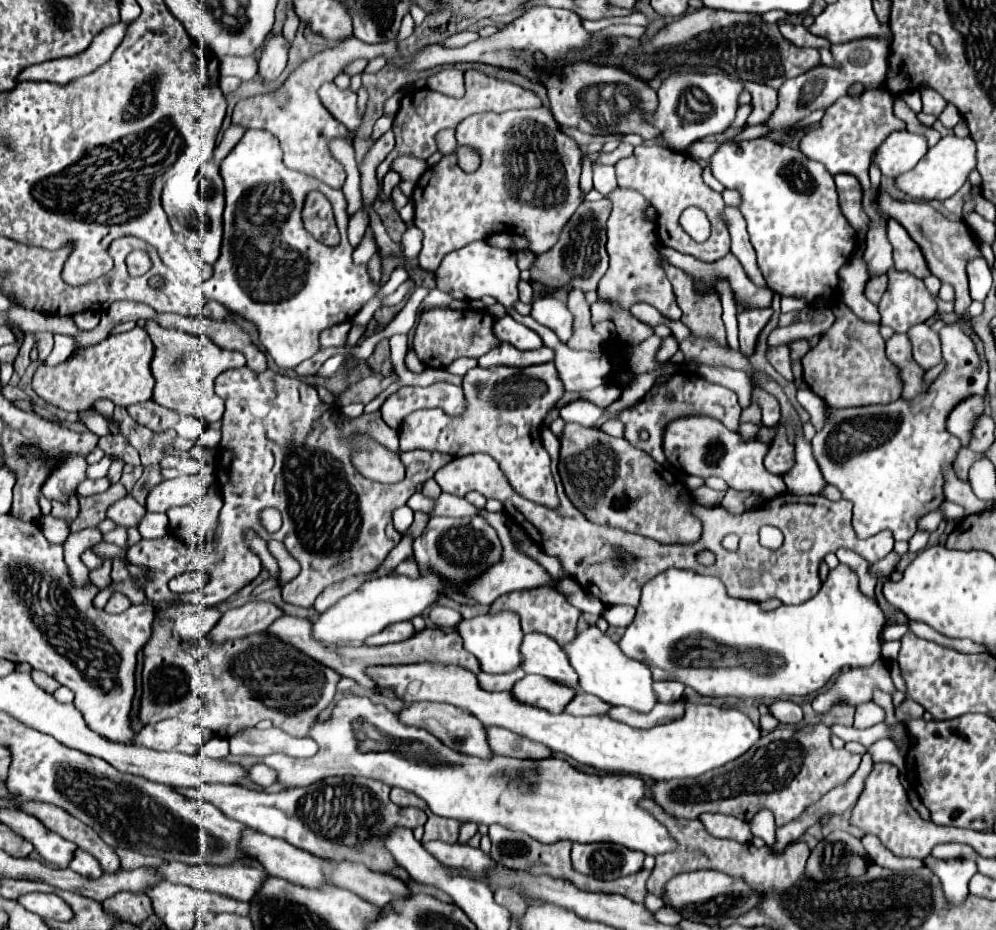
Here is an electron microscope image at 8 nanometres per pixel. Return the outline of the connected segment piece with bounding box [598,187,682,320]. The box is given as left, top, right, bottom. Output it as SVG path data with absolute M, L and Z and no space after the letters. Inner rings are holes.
M620 187L610 194L610 200L614 204L606 226L606 234L608 234L606 248L610 256L610 268L598 284L598 296L614 300L624 308L630 308L634 302L646 302L658 308L670 320L678 320L682 312L676 304L670 280L666 278L666 272L660 262L660 254L656 250L656 242L658 242L656 224L644 220L642 214L648 202L638 192Z

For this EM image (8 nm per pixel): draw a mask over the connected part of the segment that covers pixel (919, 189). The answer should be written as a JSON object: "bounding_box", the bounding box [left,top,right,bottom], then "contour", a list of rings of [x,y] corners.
{"bounding_box":[896,136,976,200],"contour":[[[944,136],[936,146],[932,146],[926,156],[918,162],[916,168],[896,178],[896,186],[916,200],[946,200],[954,196],[964,182],[968,180],[970,172],[976,170],[976,144],[972,138],[958,138],[958,136]]]}

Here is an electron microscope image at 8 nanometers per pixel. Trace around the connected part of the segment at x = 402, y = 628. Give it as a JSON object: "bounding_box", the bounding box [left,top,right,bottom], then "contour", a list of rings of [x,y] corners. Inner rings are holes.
{"bounding_box":[364,622,414,646],"contour":[[[396,622],[392,626],[386,626],[382,632],[368,636],[364,644],[368,646],[382,646],[382,644],[392,644],[392,642],[402,642],[414,634],[412,622]]]}

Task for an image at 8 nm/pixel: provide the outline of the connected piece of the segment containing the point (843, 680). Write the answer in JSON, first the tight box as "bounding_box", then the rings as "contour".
{"bounding_box":[812,656,896,712],"contour":[[[882,656],[872,666],[842,672],[828,692],[822,692],[812,700],[812,708],[816,712],[830,712],[836,704],[858,708],[860,704],[872,700],[874,690],[882,690],[890,696],[896,692],[888,662],[884,662]]]}

